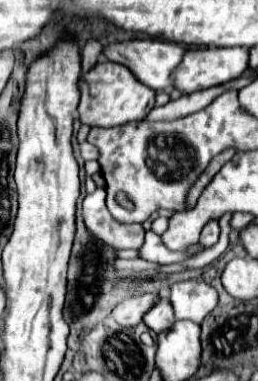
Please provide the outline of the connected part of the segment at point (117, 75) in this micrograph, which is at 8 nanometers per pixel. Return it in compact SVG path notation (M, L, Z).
M103 61L81 77L81 103L77 109L79 119L81 123L87 123L91 127L111 127L131 121L143 121L155 107L155 95L157 93L135 79L135 75L125 65Z

